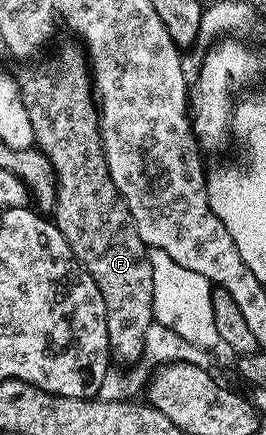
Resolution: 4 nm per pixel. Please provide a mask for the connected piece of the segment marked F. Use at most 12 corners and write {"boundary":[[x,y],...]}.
{"boundary":[[90,62],[20,74],[54,221],[98,284],[108,352],[154,321],[149,247],[108,175]]}

